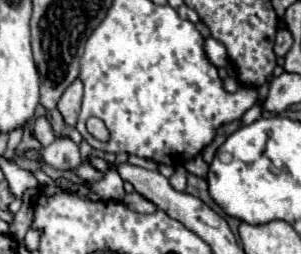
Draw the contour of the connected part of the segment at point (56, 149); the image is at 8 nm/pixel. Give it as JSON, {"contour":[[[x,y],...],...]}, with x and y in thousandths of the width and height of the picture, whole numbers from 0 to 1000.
{"contour":[[[229,535],[183,543],[183,559],[163,567],[156,583],[83,598],[83,614],[96,614],[96,622],[136,614],[150,630],[150,646],[163,646],[169,661],[189,661],[189,669],[236,669],[269,646],[262,575]]]}

